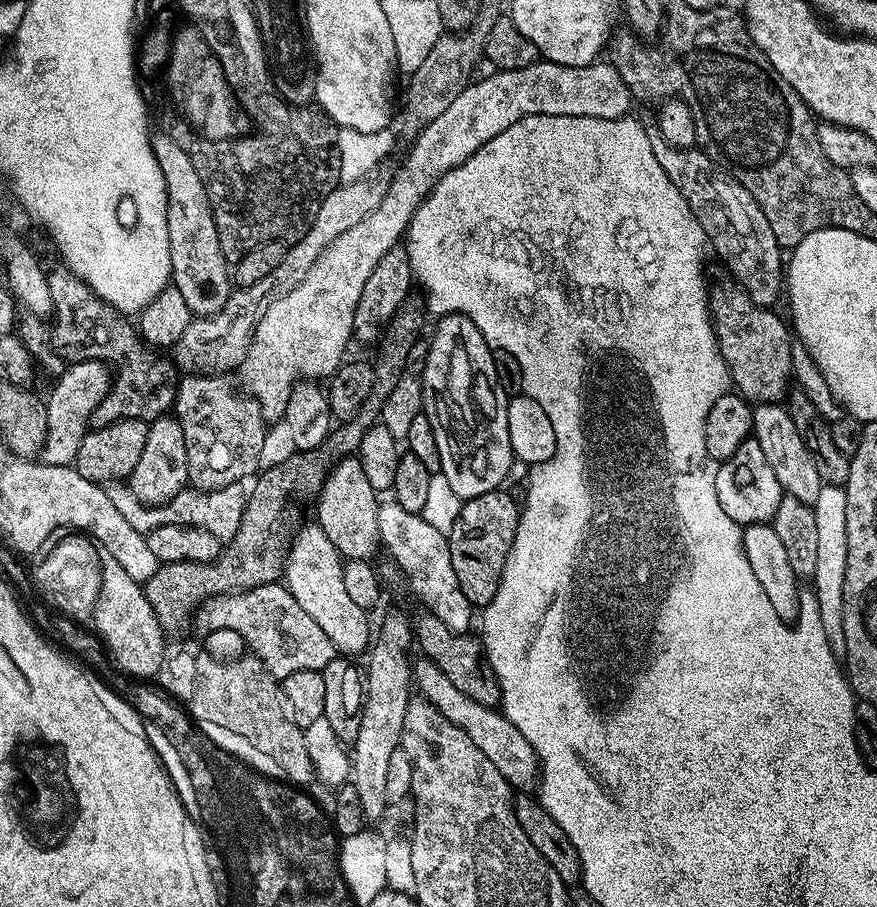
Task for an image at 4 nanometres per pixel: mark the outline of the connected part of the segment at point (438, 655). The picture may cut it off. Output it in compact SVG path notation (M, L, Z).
M424 614L420 621L415 621L414 636L417 641L424 643L424 652L429 661L454 682L454 686L462 694L466 694L474 702L478 702L487 708L496 708L501 703L502 693L500 683L496 680L494 670L489 666L486 653L481 641L472 637L472 634L452 632L442 626L430 614Z

